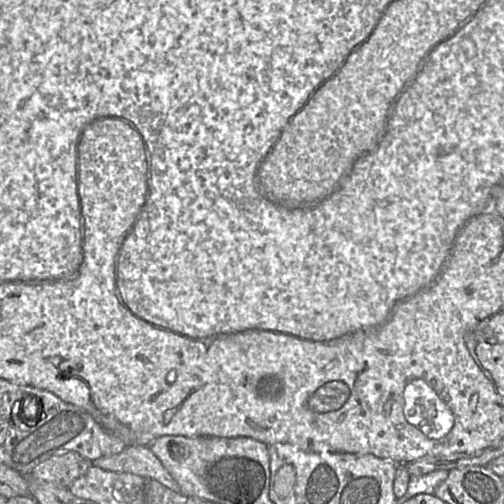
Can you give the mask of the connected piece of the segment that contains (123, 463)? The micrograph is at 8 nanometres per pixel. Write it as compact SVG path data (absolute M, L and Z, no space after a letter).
M128 445L120 453L100 457L92 464L104 470L133 473L145 479L154 479L180 493L180 486L149 446Z

